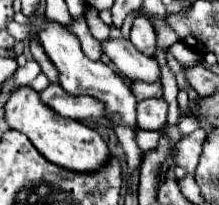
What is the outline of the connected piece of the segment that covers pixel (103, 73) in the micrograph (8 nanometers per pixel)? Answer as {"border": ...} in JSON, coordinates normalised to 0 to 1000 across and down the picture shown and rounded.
{"border":[[[205,93],[205,122],[196,141],[178,141],[178,200],[215,259],[215,278],[233,288],[233,307],[260,327],[269,346],[269,415],[306,444],[306,454],[333,454],[333,463],[416,463],[452,493],[479,502],[489,541],[479,541],[479,571],[498,551],[543,551],[553,561],[553,600],[525,610],[525,649],[571,727],[571,756],[580,756],[580,805],[589,805],[589,844],[607,824],[635,824],[644,805],[644,766],[653,766],[653,737],[626,717],[616,698],[616,620],[626,620],[626,590],[616,590],[616,463],[589,424],[589,405],[507,327],[507,317],[479,317],[470,298],[416,298],[406,278],[379,268],[370,249],[370,210],[352,190],[352,171],[242,102],[242,93]]]}

